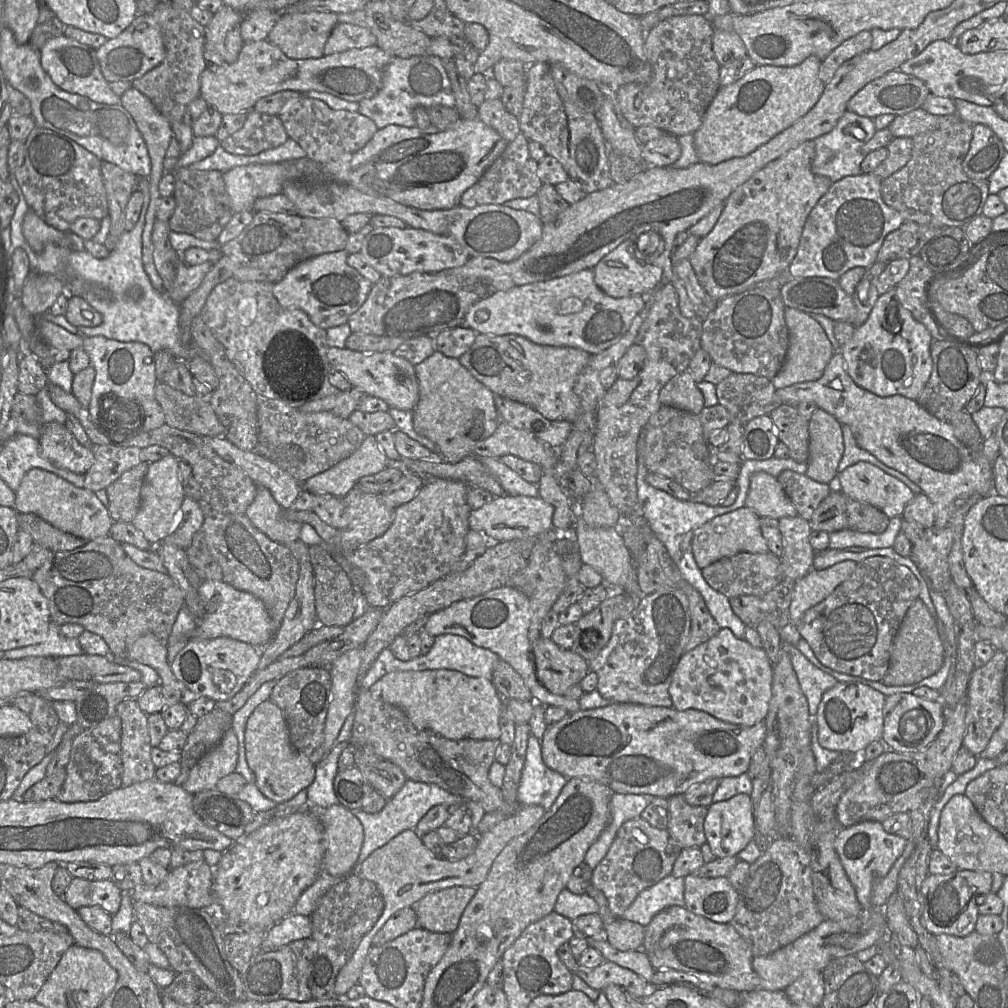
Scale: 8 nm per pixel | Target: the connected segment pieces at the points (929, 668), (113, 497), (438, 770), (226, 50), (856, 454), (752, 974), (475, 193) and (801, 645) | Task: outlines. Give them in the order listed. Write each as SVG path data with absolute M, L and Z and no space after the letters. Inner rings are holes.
M919 598L909 607L892 641L889 668L881 680L885 686L908 686L931 677L943 666L944 644L936 620Z
M141 462L106 488L113 522L132 523L140 509L140 493L149 463Z
M358 690L354 707L350 746L370 745L384 759L401 768L407 779L436 784L451 794L478 803L486 813L513 815L517 809L504 801L501 789L489 780L489 770L501 742L497 740L450 740L429 730L417 729L399 707L373 698L369 690Z
M222 5L205 26L206 47L219 53L227 65L237 60L243 46L242 21L243 15L240 12Z
M841 425L841 430L843 434L844 451L841 461L838 465L838 472L842 472L848 466L851 466L859 461L864 461L873 464L874 466L883 470L885 473L899 479L905 485L907 485L915 494L921 492L921 489L918 487L918 485L912 482L904 474L886 466L884 463L879 461L874 455L860 448L849 426Z
M685 906L667 907L653 917L645 927L642 950L656 970L675 969L691 973L715 987L738 992L760 989L759 976L752 966L754 956L734 927L696 915Z
M522 132L509 142L479 180L462 194L459 205L473 208L482 204L504 204L508 200L535 195L542 182L537 175L538 162L530 156L528 142Z
M801 638L798 641L796 646L792 644L785 644L783 642L783 648L790 654L793 669L796 673L801 690L807 698L809 713L812 717L816 715L823 694L826 691L831 689L838 682L856 683L851 681L835 679L832 675L829 675L826 672L820 670L820 667L818 666L818 661L813 657L813 655L815 655L813 650L803 638Z

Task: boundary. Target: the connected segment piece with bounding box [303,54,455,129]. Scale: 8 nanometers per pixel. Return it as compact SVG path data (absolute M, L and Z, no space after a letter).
M431 54L412 56L406 59L394 57L384 70L380 90L370 99L350 102L330 93L315 90L305 92L303 96L319 99L334 110L358 111L360 114L370 118L378 129L391 124L415 127L414 109L419 106L424 108L435 105L455 107L455 97L451 89L445 62Z

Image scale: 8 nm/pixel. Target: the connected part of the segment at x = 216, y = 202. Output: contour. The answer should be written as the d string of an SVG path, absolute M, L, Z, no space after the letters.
M176 167L173 197L176 205L168 220L171 231L186 233L205 241L217 241L220 233L235 214L226 191L223 172L218 170L197 170Z

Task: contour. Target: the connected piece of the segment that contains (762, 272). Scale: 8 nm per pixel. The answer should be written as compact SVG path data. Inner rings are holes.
M804 141L758 170L727 198L715 226L688 258L712 298L720 301L787 273L809 213L833 183L812 171L814 154L814 141Z

